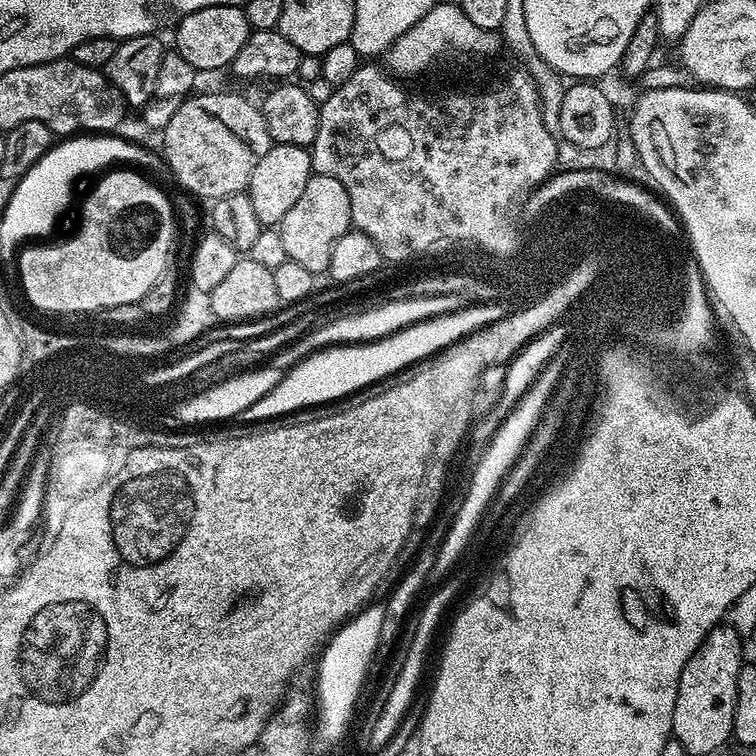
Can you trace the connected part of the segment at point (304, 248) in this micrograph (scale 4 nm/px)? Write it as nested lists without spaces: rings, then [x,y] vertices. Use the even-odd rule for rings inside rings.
[[[314,174],[306,182],[306,190],[302,190],[298,202],[286,210],[286,218],[280,220],[278,231],[282,234],[282,246],[286,246],[289,260],[298,262],[298,266],[306,266],[306,270],[314,274],[324,274],[330,266],[334,242],[338,242],[338,238],[352,227],[350,194],[346,194],[346,186],[342,186],[338,178]]]

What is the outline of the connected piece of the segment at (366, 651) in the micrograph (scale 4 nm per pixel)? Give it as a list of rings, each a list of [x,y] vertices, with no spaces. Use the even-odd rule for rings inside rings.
[[[367,605],[351,620],[345,621],[329,637],[318,658],[314,688],[316,691],[316,732],[324,734],[328,740],[345,739],[344,724],[350,716],[350,708],[362,678],[362,672],[370,672],[371,666],[379,653],[382,624],[386,609],[383,605]],[[372,662],[372,664],[371,664]]]

